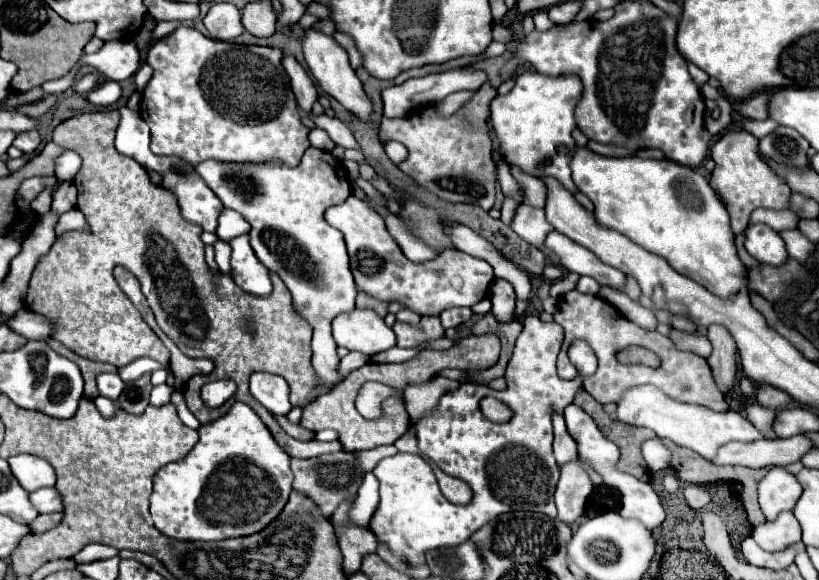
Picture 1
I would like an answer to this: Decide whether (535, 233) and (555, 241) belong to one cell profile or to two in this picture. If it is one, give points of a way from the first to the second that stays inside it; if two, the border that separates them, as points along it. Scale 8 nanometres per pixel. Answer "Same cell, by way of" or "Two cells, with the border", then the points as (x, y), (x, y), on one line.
Two cells, with the border (547, 253), (543, 243), (545, 241), (545, 238), (547, 237), (547, 234), (549, 234), (549, 232), (554, 229)

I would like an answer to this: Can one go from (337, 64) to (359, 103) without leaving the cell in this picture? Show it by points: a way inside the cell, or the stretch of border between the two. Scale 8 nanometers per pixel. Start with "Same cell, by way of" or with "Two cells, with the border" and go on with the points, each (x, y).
Same cell, by way of (347, 83)

